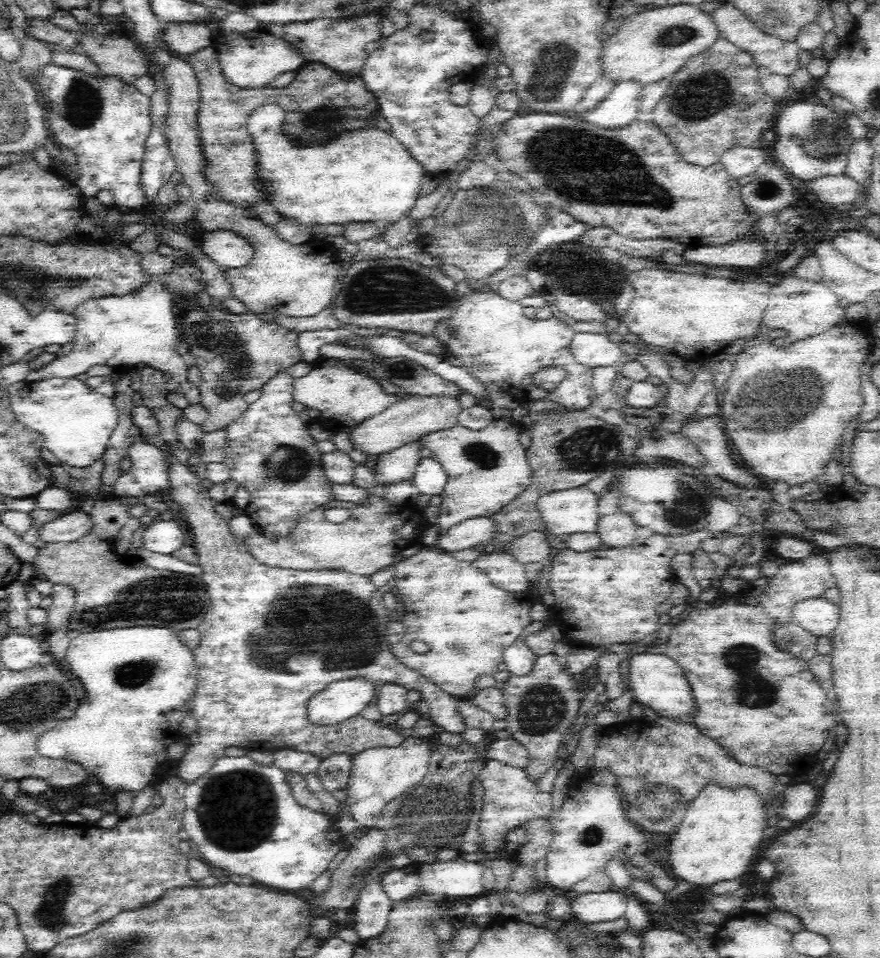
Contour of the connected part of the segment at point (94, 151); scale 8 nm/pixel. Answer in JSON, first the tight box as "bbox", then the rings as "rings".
{"bbox":[32,63,153,212],"rings":[[[52,63],[42,66],[32,83],[41,91],[41,102],[46,110],[47,130],[52,143],[60,143],[76,155],[80,173],[74,183],[84,196],[96,197],[100,190],[107,190],[113,198],[110,207],[122,212],[138,210],[148,204],[149,199],[141,185],[141,168],[146,154],[146,142],[153,126],[152,98],[138,91],[134,84],[124,83],[116,76],[90,75],[83,70]]]}

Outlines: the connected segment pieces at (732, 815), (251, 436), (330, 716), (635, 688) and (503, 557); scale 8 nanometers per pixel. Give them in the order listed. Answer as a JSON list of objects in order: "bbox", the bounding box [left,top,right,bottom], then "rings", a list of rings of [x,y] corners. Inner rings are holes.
[{"bbox":[666,782,768,886],"rings":[[[708,782],[687,805],[682,824],[668,846],[670,856],[666,865],[677,880],[690,884],[708,886],[740,878],[766,840],[764,830],[768,818],[764,798],[755,788],[745,784],[722,786],[719,782]]]},{"bbox":[222,371,335,538],"rings":[[[278,371],[264,382],[259,388],[260,399],[249,404],[246,412],[225,428],[226,448],[222,460],[228,467],[230,478],[250,493],[251,502],[243,509],[243,514],[250,517],[254,528],[272,532],[280,538],[291,535],[307,514],[335,499],[331,489],[333,484],[324,474],[323,452],[316,445],[317,440],[308,433],[309,424],[300,420],[292,407],[294,382],[295,378],[286,371]]]},{"bbox":[306,678,377,726],"rings":[[[362,678],[332,682],[326,690],[310,698],[306,721],[316,726],[332,726],[358,716],[375,701],[377,687]]]},{"bbox":[629,650,698,725],"rings":[[[654,650],[634,654],[629,666],[629,686],[631,686],[634,700],[652,709],[660,718],[695,725],[698,705],[696,705],[696,697],[692,695],[692,687],[683,670],[662,652]]]},{"bbox":[476,554,533,593],"rings":[[[484,554],[476,559],[476,567],[484,571],[496,587],[512,593],[533,591],[525,566],[508,554]]]}]

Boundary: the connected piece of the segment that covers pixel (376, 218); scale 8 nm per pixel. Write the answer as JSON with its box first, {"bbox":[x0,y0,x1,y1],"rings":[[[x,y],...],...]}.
{"bbox":[248,104,425,227],"rings":[[[268,104],[254,110],[248,120],[248,131],[254,139],[254,147],[260,159],[259,178],[269,194],[269,203],[280,214],[292,219],[292,222],[308,227],[326,227],[330,224],[344,227],[348,224],[366,222],[386,226],[400,222],[402,218],[408,218],[420,197],[425,170],[390,132],[376,127],[364,128],[350,131],[350,134],[344,134],[336,138],[336,142],[328,144],[292,144],[282,134],[282,112],[276,104]]]}

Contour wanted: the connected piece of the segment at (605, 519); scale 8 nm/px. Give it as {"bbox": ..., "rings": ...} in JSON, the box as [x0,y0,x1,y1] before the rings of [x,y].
{"bbox":[597,511,639,548],"rings":[[[619,511],[600,516],[597,533],[600,535],[605,548],[622,548],[639,541],[638,535],[636,535],[638,527],[630,515]]]}

